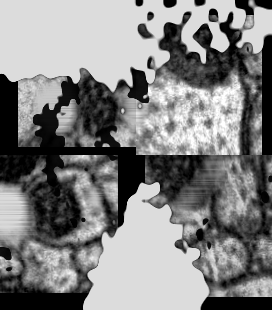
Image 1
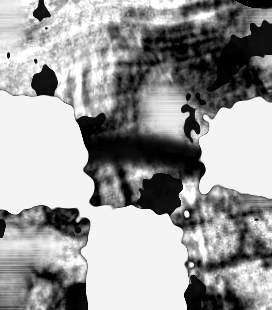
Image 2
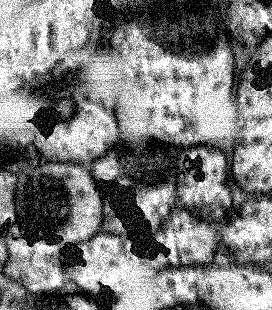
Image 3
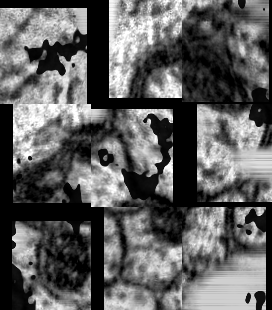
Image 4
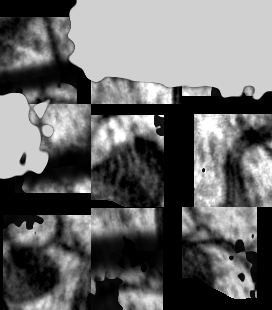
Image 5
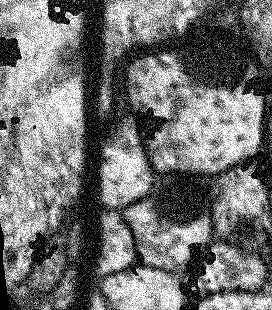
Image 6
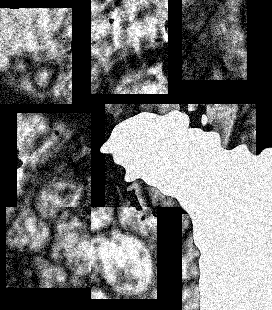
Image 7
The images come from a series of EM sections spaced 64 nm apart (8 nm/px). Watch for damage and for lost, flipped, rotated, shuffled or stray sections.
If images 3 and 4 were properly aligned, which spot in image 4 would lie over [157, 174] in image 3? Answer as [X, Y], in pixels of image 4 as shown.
[179, 231]

